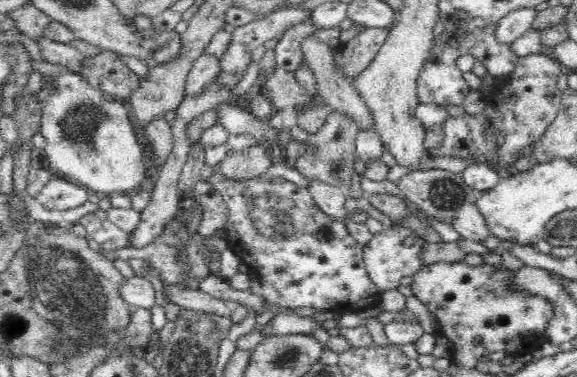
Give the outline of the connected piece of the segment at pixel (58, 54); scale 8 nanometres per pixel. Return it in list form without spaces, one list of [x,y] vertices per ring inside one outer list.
[[[43,35],[37,41],[37,45],[41,49],[43,62],[63,66],[65,71],[69,72],[78,73],[80,70],[84,55],[69,42],[59,43]]]

